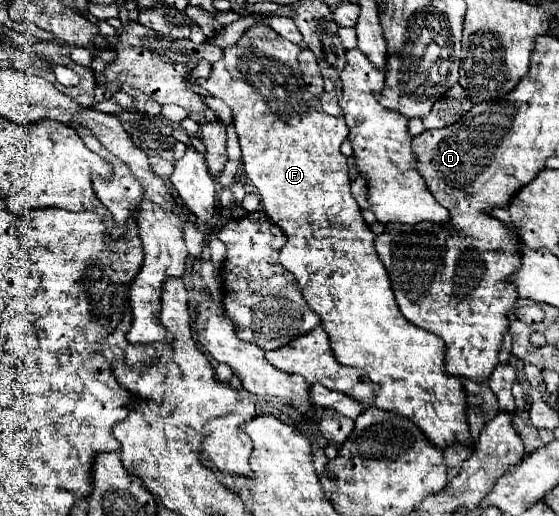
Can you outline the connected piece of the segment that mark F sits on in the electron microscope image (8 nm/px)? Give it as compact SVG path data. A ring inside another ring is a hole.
M240 36L238 44L236 46L230 46L230 48L224 48L224 56L212 64L212 72L208 78L198 78L196 84L202 86L204 90L208 90L212 96L224 100L230 108L232 108L232 116L234 116L234 126L236 126L236 132L238 132L238 140L240 140L240 148L242 148L242 162L244 162L244 172L250 180L250 184L256 188L256 192L260 194L262 198L262 206L264 206L264 212L266 216L278 224L286 236L288 236L288 242L286 246L280 250L280 264L292 272L298 280L298 286L304 294L304 300L310 304L310 308L322 318L322 326L330 338L330 346L336 354L336 360L344 366L354 366L354 368L362 368L370 374L372 382L374 382L374 406L376 408L382 408L382 410L390 410L390 412L396 412L400 416L406 416L410 418L424 434L426 438L438 446L438 448L446 448L454 442L460 442L460 444L468 444L470 440L470 430L468 430L468 422L466 422L466 394L464 394L464 388L462 388L462 382L454 376L448 376L444 372L444 342L442 338L434 336L434 334L428 334L426 330L422 328L416 328L414 324L410 324L398 310L398 304L394 300L394 292L392 292L392 286L390 286L390 280L388 280L388 272L386 268L382 266L378 254L376 254L376 248L374 248L374 240L376 240L376 234L368 228L368 224L364 222L362 214L360 214L360 208L356 204L356 200L352 198L350 194L350 174L348 174L348 162L346 158L340 154L340 144L346 140L348 136L348 126L344 122L342 116L330 116L330 114L324 114L322 106L320 106L320 100L314 98L314 94L310 94L306 90L306 84L302 82L302 74L298 70L298 54L306 48L304 42L300 44L294 44L286 38L276 38L276 40L270 40L270 38L250 38L250 36Z

